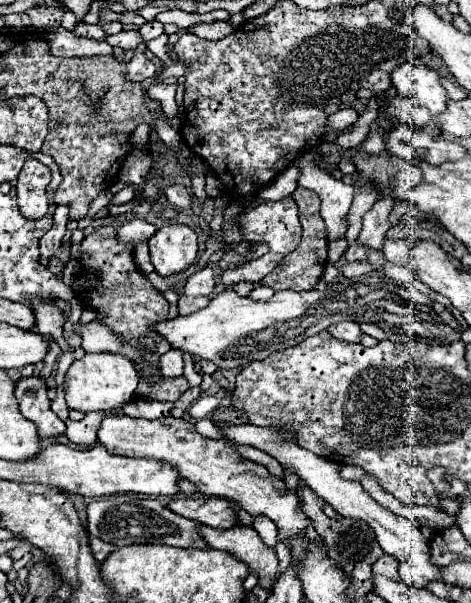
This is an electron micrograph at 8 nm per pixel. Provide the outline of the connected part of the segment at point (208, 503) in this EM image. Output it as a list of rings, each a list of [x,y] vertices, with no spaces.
[[[180,497],[168,505],[174,513],[194,519],[216,529],[230,529],[240,525],[236,509],[228,499],[220,497]]]

